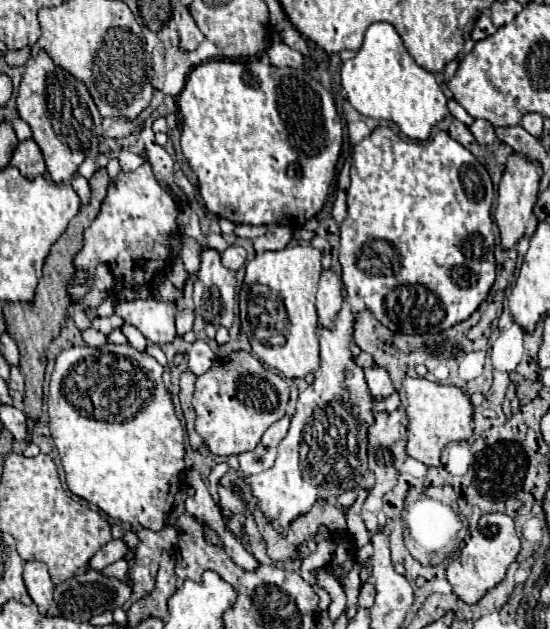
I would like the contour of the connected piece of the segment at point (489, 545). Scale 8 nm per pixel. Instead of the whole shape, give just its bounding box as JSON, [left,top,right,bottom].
[446,513,520,603]

